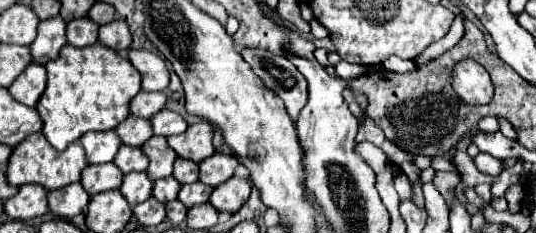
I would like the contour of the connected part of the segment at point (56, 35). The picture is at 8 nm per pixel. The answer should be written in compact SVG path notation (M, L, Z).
M54 16L50 20L42 20L38 24L38 36L30 44L34 62L46 64L54 58L58 58L60 48L66 44L66 34L64 34L64 20L60 16Z

